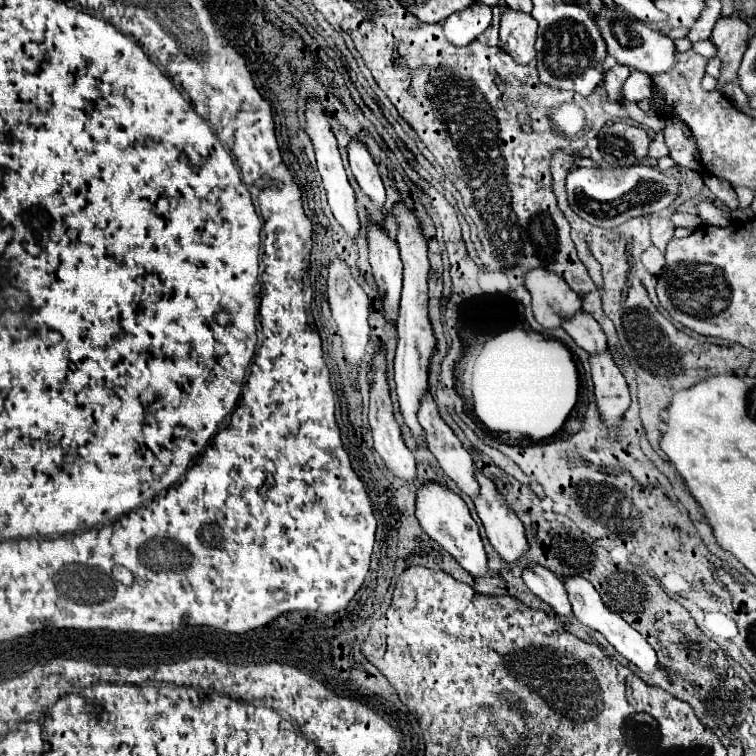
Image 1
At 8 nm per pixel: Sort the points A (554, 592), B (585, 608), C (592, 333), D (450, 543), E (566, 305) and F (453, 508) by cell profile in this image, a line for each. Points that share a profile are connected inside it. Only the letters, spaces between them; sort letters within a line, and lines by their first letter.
A
B
C
D F
E

